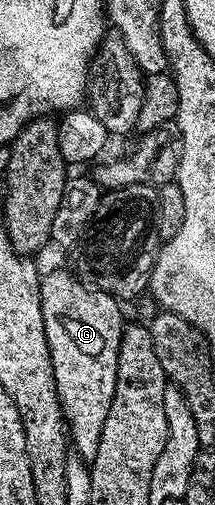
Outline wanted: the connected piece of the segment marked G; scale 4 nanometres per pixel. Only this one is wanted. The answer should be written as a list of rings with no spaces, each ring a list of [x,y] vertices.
[[[75,272],[43,274],[40,282],[40,302],[46,339],[52,356],[56,390],[64,412],[66,432],[70,438],[75,456],[84,463],[90,463],[98,455],[98,443],[102,439],[102,427],[106,415],[110,415],[110,403],[114,399],[114,387],[118,375],[118,351],[120,340],[126,328],[126,320],[120,314],[121,302],[106,291],[91,289],[83,285]]]

